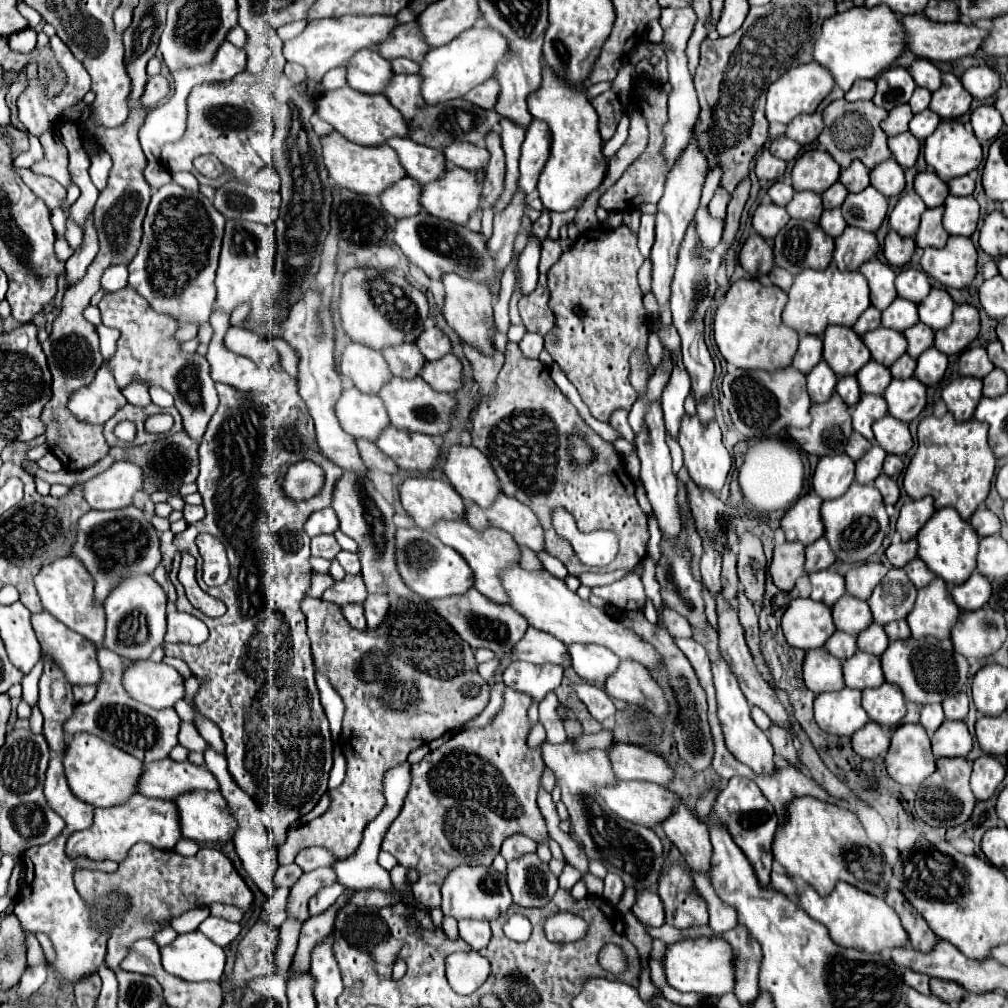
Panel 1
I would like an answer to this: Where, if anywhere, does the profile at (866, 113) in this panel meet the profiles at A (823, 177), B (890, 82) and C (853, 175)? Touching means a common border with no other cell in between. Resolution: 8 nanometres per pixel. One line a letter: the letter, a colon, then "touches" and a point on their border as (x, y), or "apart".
A: touches (831, 156)
B: touches (879, 106)
C: touches (857, 161)

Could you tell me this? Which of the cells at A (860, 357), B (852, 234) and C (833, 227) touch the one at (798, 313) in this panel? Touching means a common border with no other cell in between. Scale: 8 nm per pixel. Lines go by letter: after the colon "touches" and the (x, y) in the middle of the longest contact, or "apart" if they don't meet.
A: touches (835, 324)
B: touches (845, 270)
C: apart

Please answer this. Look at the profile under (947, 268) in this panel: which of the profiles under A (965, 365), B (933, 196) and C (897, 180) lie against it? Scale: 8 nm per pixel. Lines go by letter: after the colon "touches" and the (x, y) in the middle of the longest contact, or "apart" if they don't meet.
A: apart
B: apart
C: apart

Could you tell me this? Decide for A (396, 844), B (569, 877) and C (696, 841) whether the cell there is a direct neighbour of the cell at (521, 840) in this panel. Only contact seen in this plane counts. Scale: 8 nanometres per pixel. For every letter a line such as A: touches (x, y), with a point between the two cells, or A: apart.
A: touches (513, 834)
B: apart
C: apart

